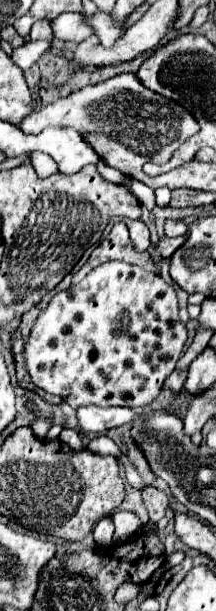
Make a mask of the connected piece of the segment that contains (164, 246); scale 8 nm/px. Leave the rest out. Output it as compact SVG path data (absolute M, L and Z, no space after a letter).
M187 234L177 236L177 238L163 238L163 240L159 240L159 244L157 244L157 252L159 252L163 258L171 258L173 252L175 252L177 248L181 248L181 244L183 244L185 240L187 240Z

